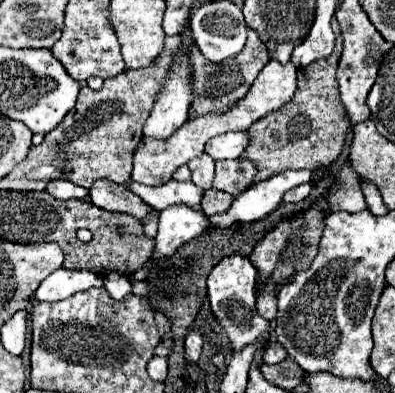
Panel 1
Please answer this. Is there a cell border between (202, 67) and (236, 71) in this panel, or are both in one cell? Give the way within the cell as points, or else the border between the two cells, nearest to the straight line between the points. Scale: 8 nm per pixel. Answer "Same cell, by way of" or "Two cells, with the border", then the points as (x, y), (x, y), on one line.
Same cell, by way of (218, 78)

